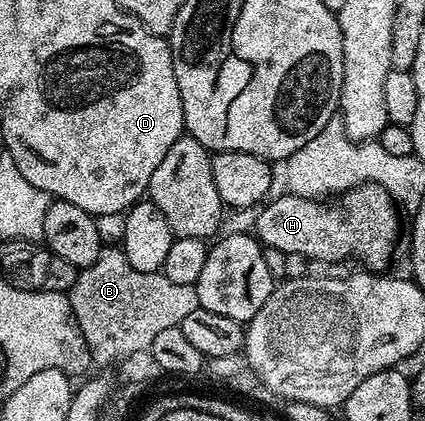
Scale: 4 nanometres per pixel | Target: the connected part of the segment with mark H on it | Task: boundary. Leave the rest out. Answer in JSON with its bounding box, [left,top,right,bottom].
[255,181,400,272]

